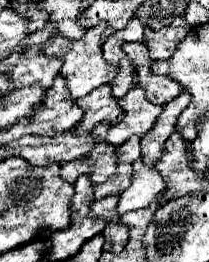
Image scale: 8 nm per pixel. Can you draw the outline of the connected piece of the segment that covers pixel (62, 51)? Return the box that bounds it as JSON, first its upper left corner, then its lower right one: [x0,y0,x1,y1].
[41,23,117,99]

